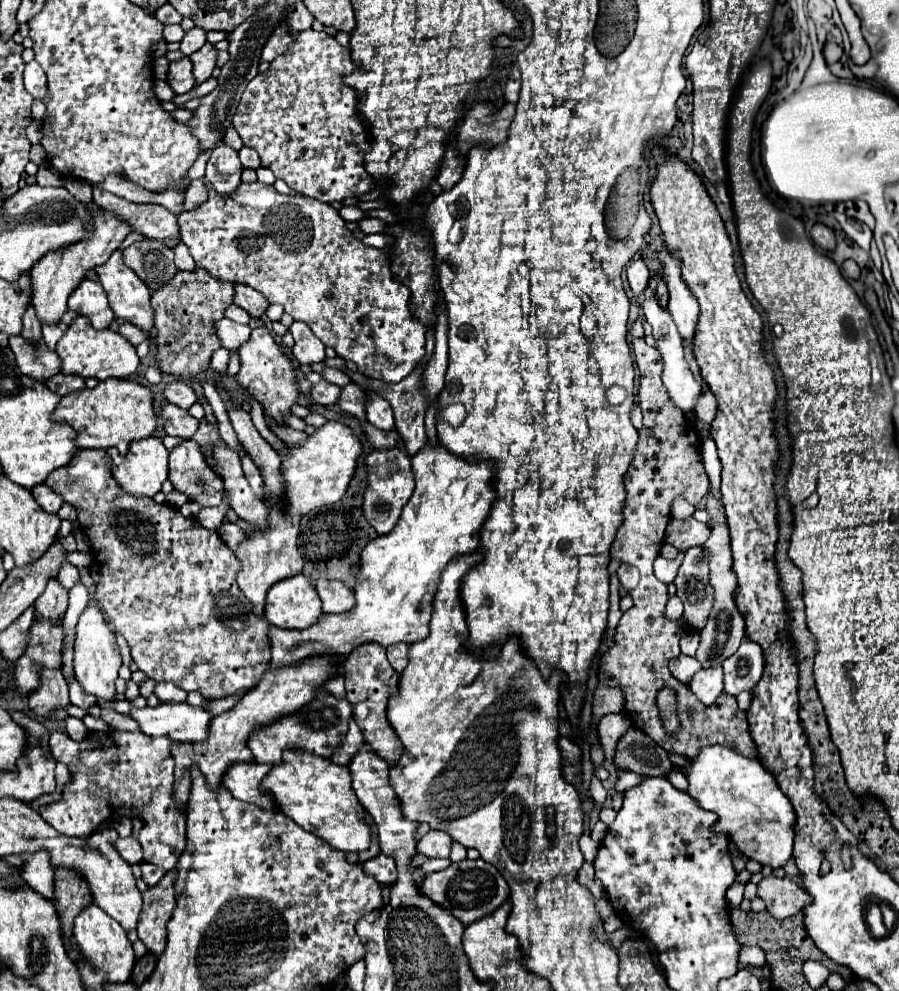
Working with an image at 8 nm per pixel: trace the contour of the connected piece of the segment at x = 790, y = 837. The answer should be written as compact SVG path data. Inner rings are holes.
M724 745L702 747L696 759L690 759L684 767L688 779L688 795L706 809L718 815L714 831L728 833L738 849L772 869L784 867L792 859L794 845L794 811L788 797L780 791L774 775L766 771L760 759L750 759Z

